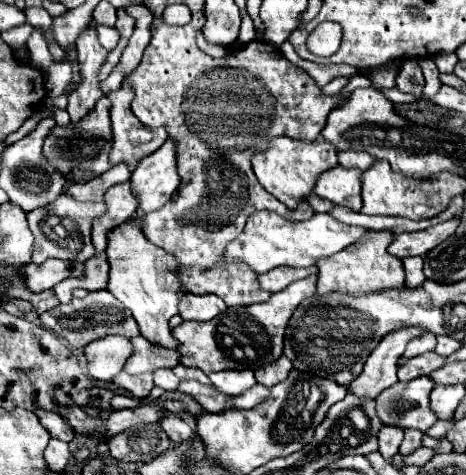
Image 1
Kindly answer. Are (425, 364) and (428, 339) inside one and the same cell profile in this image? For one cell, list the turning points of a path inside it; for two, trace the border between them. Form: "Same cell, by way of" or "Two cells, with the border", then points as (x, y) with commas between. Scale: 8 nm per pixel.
Two cells, with the border (400, 363), (405, 363), (407, 362), (407, 360), (412, 360), (413, 358), (415, 358), (415, 356), (427, 354), (427, 352), (434, 350)

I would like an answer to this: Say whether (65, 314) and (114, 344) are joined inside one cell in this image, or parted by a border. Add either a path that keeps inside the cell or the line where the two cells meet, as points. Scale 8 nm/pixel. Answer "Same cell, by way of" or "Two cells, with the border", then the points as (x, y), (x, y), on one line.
Two cells, with the border (83, 350), (84, 347), (88, 346), (88, 343), (96, 342), (96, 339), (103, 339), (108, 335), (121, 335), (126, 339), (130, 339)

